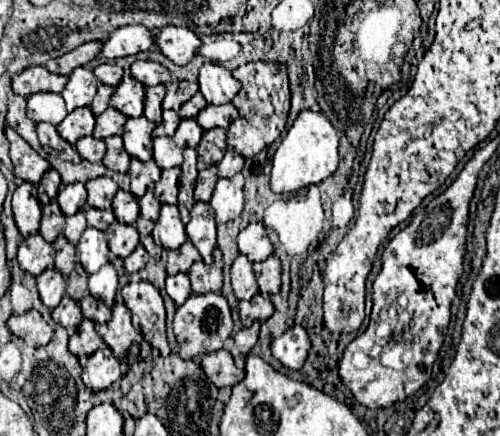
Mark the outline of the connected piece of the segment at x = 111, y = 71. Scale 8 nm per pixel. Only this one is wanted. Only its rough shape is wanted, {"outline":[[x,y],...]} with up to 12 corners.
{"outline":[[111,63],[95,67],[93,73],[101,83],[115,85],[123,69]]}

